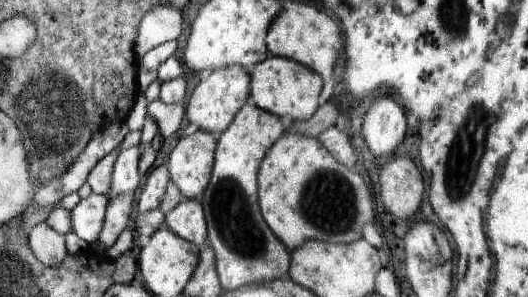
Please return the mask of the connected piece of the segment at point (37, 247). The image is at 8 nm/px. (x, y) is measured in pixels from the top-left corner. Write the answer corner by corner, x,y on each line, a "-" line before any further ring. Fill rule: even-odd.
45,222
37,224
27,237
31,251
45,267
59,267
68,256
63,235
53,231

